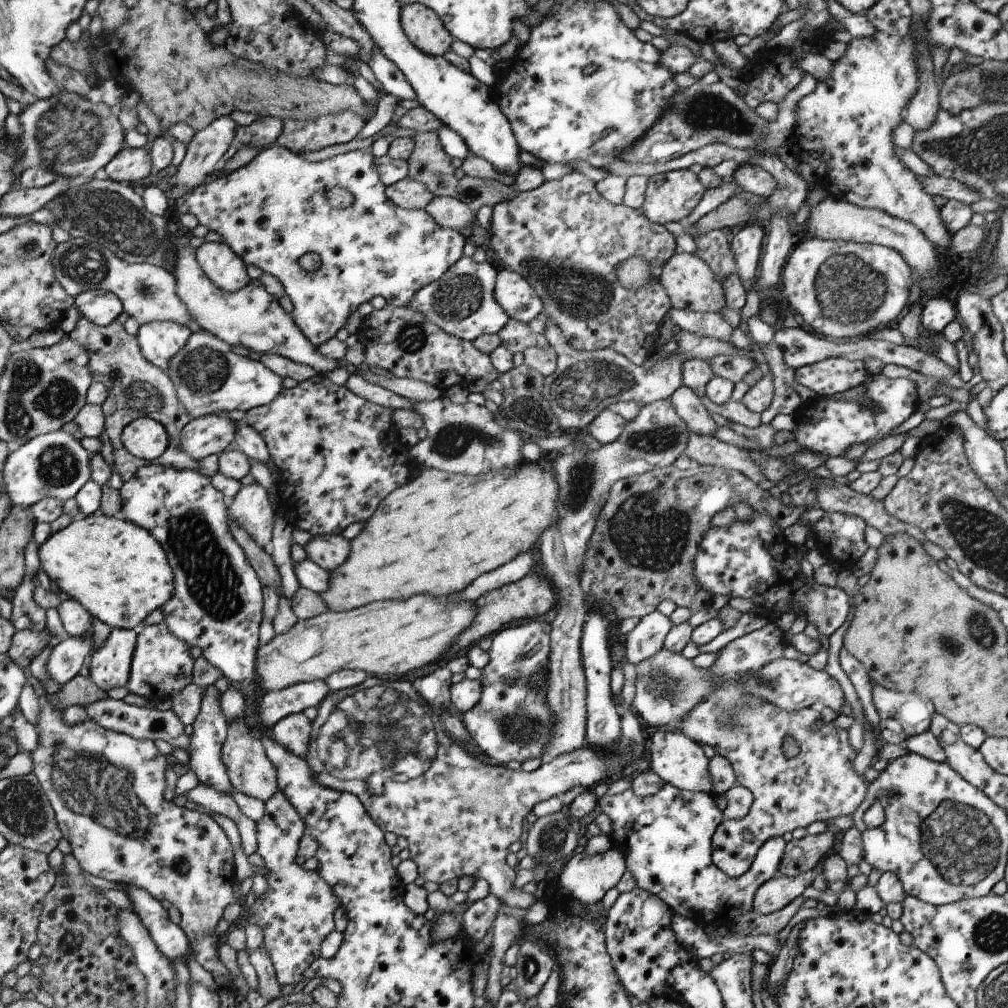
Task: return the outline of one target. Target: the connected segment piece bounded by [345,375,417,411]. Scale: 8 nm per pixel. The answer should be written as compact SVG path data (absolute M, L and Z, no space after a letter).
M350 375L345 384L354 394L364 399L390 408L404 408L413 410L417 401L398 395L383 386L372 384L364 380L360 375Z

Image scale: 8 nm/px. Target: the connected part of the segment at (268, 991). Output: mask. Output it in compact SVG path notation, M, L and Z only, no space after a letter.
M260 948L249 952L249 960L257 972L258 992L268 1001L283 996L283 985L277 981L277 974L269 954Z

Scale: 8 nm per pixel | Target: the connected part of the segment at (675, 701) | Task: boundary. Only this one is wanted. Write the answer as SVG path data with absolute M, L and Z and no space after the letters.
M666 647L634 666L637 677L632 708L638 716L642 716L646 724L654 728L678 727L692 709L719 689L710 669L695 666L692 659L684 657L682 653L669 651Z

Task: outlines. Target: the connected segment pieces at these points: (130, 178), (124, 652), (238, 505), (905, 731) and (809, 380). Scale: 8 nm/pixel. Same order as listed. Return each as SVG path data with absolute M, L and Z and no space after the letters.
M125 146L108 165L105 166L108 178L118 182L140 182L153 172L150 153L144 148Z
M111 629L108 638L88 658L89 677L96 686L106 692L126 686L137 633L134 629Z
M259 483L242 485L237 496L228 500L227 515L229 520L234 519L238 526L250 533L252 539L263 548L268 550L273 537L274 515L277 513L275 507L268 499L267 490Z
M873 684L873 702L880 716L878 735L881 742L903 745L906 739L929 730L929 724L936 714L932 701L914 693L901 693Z
M830 357L824 362L814 363L795 371L795 380L798 384L822 392L826 397L862 385L868 378L870 374L864 369L864 361L849 361L842 357Z

